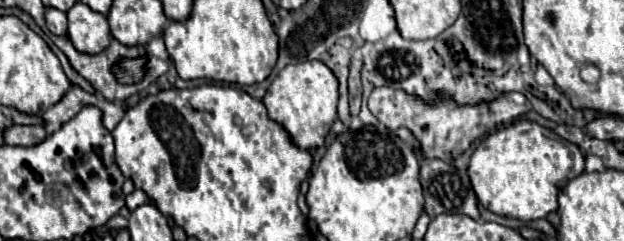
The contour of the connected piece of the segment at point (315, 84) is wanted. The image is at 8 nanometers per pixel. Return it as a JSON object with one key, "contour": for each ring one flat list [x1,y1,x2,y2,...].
{"contour":[[304,61,298,65,286,65,272,81,262,103,266,105,270,119,284,125,284,129,290,133,292,141,300,149,322,147,336,119,338,79,322,61]]}

